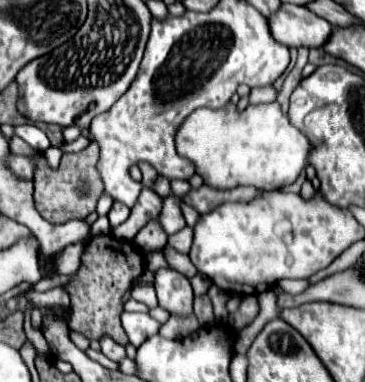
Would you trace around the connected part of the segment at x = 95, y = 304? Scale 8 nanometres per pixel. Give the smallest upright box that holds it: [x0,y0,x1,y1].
[67,236,143,346]

